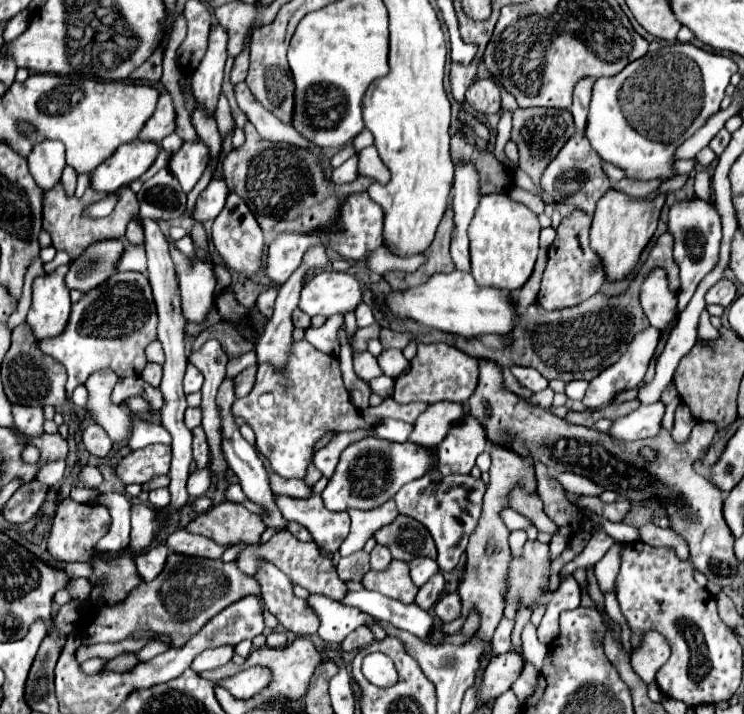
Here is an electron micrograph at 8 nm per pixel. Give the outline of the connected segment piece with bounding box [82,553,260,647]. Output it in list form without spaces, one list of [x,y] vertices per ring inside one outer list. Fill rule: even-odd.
[[[170,553],[164,571],[154,581],[142,583],[126,597],[126,601],[114,607],[104,607],[102,613],[90,621],[82,633],[82,643],[116,643],[128,639],[138,629],[152,629],[168,635],[174,647],[180,647],[196,635],[196,631],[200,631],[212,615],[218,615],[224,607],[236,603],[236,599],[244,599],[248,595],[256,595],[260,601],[260,585],[254,577],[244,575],[236,563]]]

